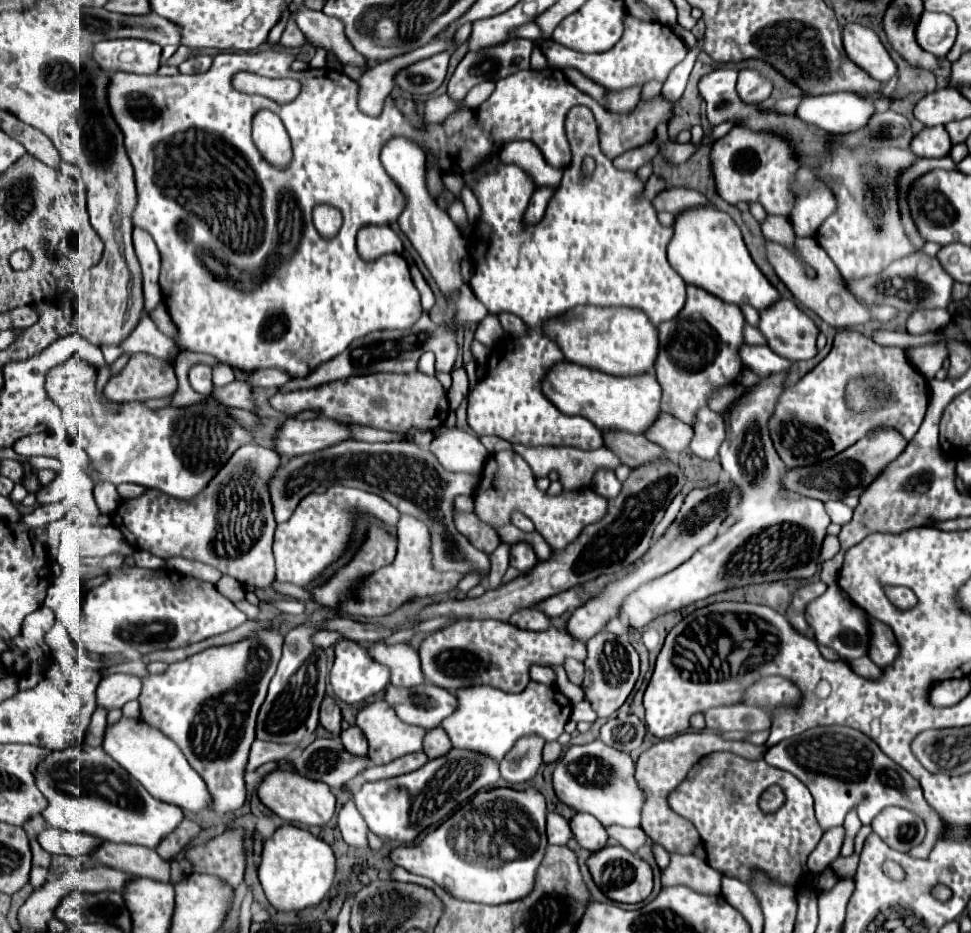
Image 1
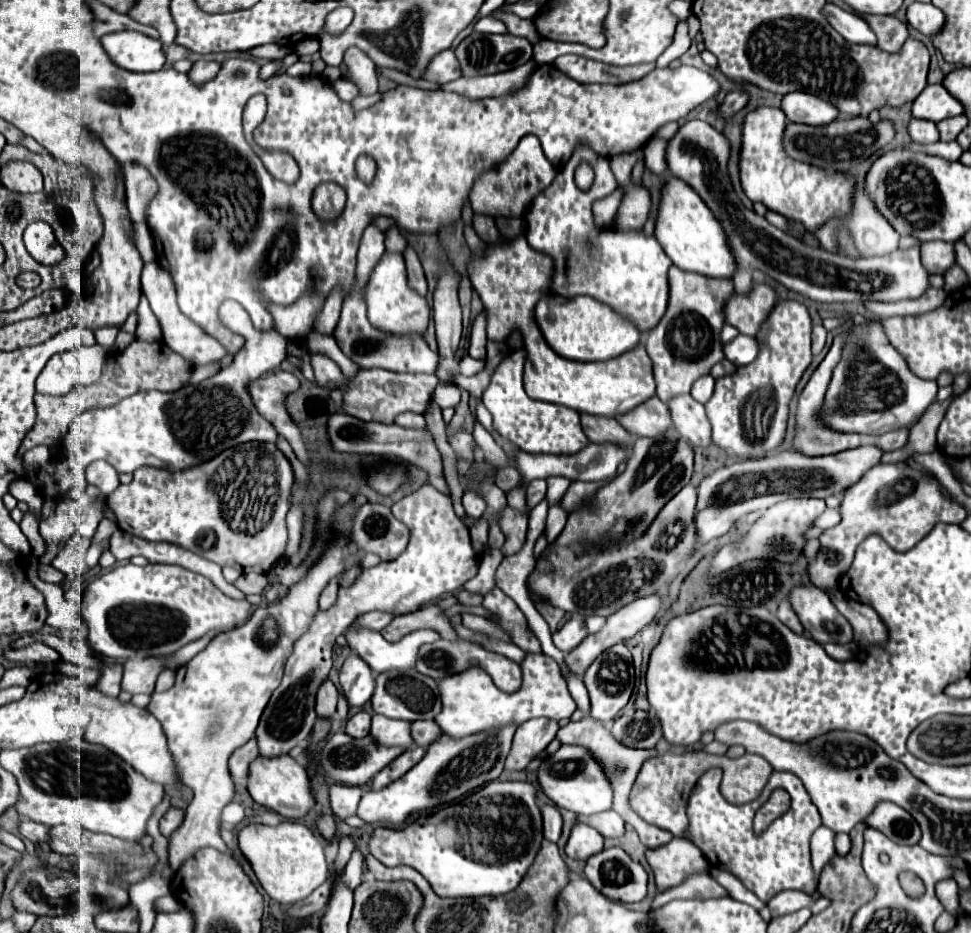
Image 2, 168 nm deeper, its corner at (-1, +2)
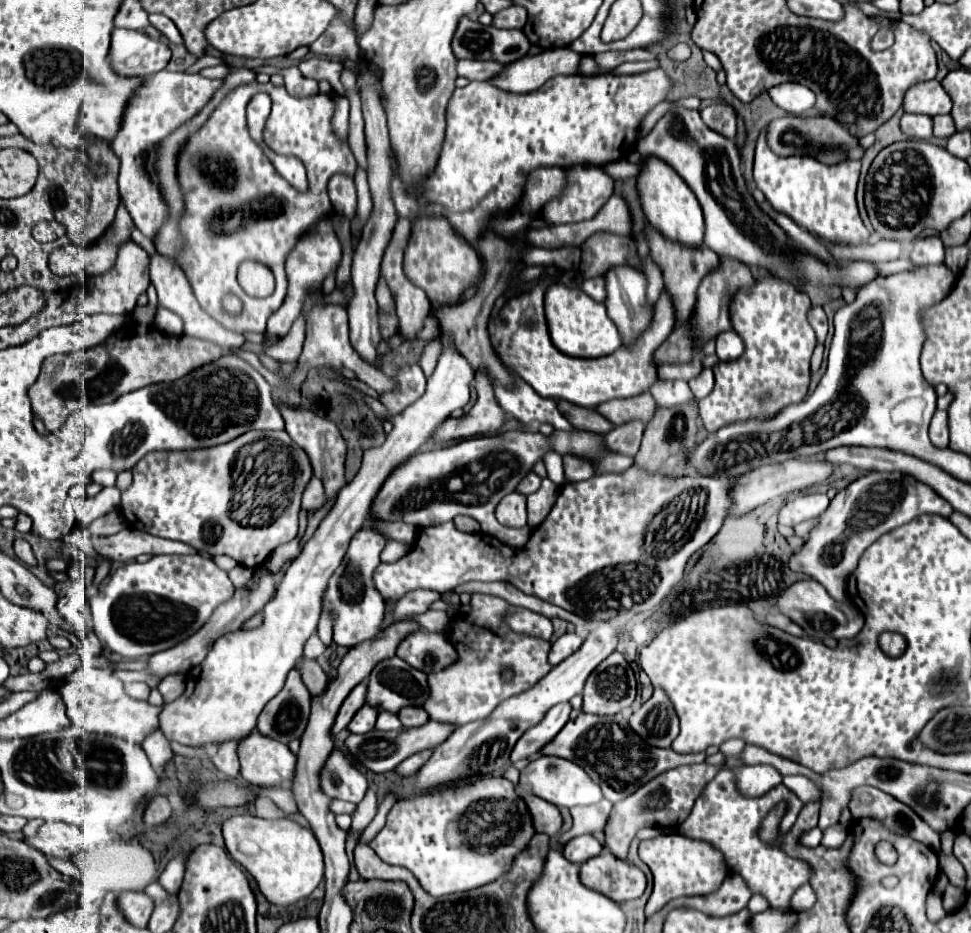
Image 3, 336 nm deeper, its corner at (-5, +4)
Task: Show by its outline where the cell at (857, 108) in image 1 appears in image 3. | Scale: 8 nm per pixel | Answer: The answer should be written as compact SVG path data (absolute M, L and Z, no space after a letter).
M783 83L783 85L769 89L769 95L775 105L779 105L791 115L803 115L815 109L815 93L805 85Z

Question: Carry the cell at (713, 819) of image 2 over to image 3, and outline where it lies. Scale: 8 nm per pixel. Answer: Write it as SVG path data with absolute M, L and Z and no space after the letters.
M723 769L715 775L713 781L709 781L705 785L703 793L695 801L691 815L679 825L679 833L685 837L691 837L691 839L707 841L713 847L717 847L725 855L727 871L741 875L745 879L747 887L751 889L751 893L763 895L773 909L787 909L791 895L801 885L809 883L813 871L811 871L811 865L807 865L807 861L789 857L779 847L765 845L757 835L757 827L759 827L763 815L769 811L769 807L777 805L779 801L789 803L789 809L779 825L779 829L783 833L787 833L793 827L799 811L803 809L803 801L799 801L799 797L795 797L795 793L791 793L783 783L773 787L763 797L757 797L755 801L751 801L735 789L733 773L729 769Z

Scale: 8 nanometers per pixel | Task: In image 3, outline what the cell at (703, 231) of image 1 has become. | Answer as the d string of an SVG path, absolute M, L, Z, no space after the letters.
M645 159L639 175L639 199L649 225L663 233L663 237L685 247L703 247L705 219L701 205L687 183L661 159Z

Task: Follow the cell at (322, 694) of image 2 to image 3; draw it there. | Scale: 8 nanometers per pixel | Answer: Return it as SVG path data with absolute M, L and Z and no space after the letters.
M307 661L305 665L301 665L301 673L303 673L303 683L307 685L307 689L311 691L311 695L317 695L319 693L325 693L327 689L327 681L329 681L329 675L317 665L317 661Z

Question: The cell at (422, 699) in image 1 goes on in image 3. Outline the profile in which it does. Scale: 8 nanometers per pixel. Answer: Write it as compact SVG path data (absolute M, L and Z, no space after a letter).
M399 657L381 661L367 679L367 703L389 713L399 713L403 707L423 707L427 697L427 675Z

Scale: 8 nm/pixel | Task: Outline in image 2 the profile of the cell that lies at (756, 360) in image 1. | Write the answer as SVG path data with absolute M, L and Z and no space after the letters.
M737 335L731 343L723 345L725 359L729 359L733 365L749 365L757 357L757 341L749 335Z

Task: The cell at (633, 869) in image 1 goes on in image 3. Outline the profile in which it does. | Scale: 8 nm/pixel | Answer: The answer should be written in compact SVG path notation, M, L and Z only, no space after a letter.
M605 851L581 865L581 881L589 889L603 893L617 903L643 895L647 887L645 873L633 863Z

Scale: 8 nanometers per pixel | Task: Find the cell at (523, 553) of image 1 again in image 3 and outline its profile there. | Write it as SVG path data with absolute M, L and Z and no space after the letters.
M509 493L507 497L501 499L501 503L497 505L495 517L499 523L507 525L507 527L525 527L527 525L527 509L525 509L525 495L521 493Z

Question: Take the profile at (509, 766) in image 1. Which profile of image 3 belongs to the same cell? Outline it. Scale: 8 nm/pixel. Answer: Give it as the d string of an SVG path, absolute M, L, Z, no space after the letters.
M559 703L559 705L551 707L549 713L537 725L527 729L523 733L523 737L517 741L517 745L511 753L511 763L537 755L565 727L565 723L569 721L569 713L571 713L569 703Z

